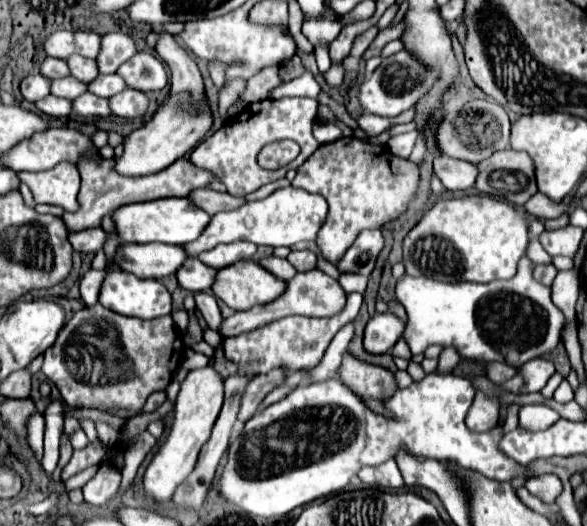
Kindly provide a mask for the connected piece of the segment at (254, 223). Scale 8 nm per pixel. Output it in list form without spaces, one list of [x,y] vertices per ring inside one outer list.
[[[293,186],[279,188],[263,200],[247,202],[241,208],[213,216],[209,228],[205,228],[205,232],[201,232],[201,236],[193,240],[193,244],[185,244],[185,252],[189,252],[189,256],[197,256],[205,250],[211,250],[217,244],[237,240],[249,240],[253,244],[265,244],[273,248],[293,246],[297,242],[315,242],[317,232],[325,222],[325,216],[327,216],[327,200],[323,196],[297,190]]]

